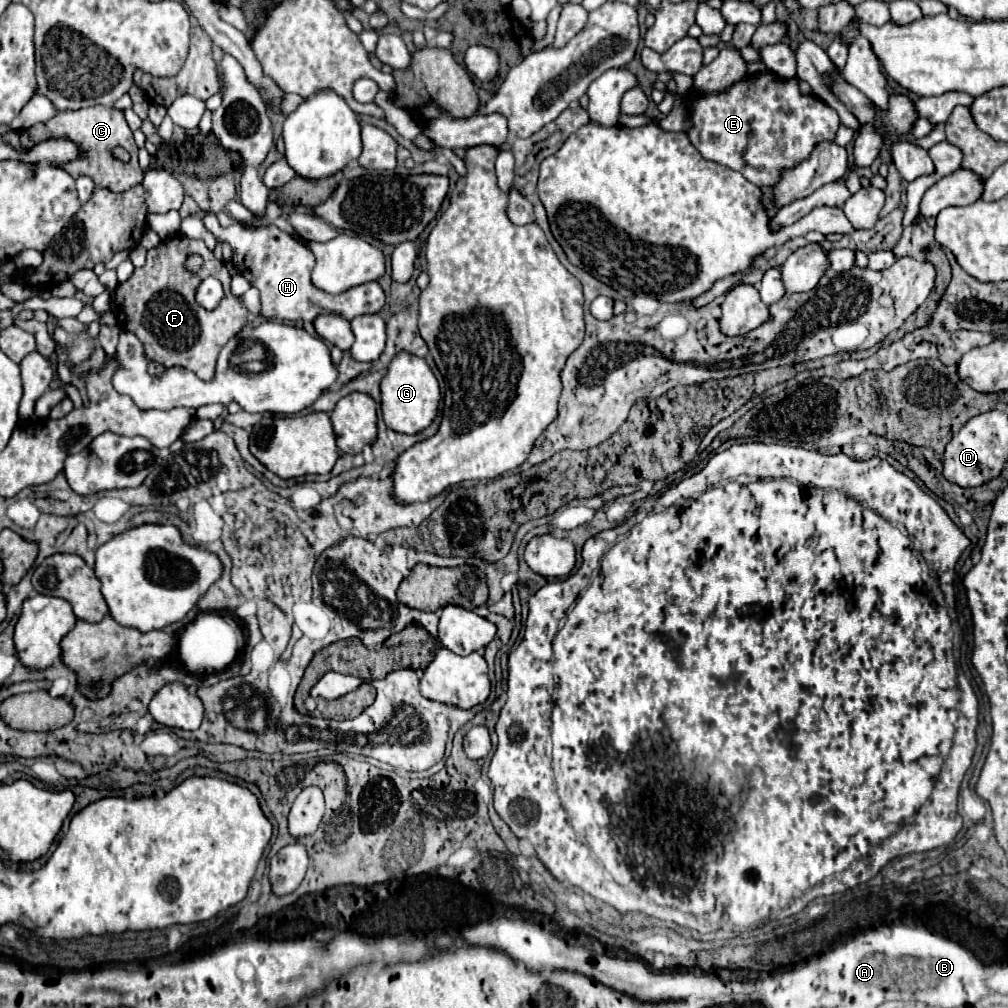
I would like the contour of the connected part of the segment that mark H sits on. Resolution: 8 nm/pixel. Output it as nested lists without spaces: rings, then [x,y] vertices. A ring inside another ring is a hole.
[[[204,213],[202,223],[218,241],[228,241],[232,245],[232,263],[248,279],[248,283],[260,291],[262,315],[266,319],[312,323],[316,317],[320,317],[320,313],[336,313],[344,319],[354,319],[358,315],[378,313],[386,303],[386,295],[378,281],[356,285],[340,295],[330,295],[322,289],[316,289],[310,279],[312,267],[316,263],[312,251],[302,241],[280,231],[274,225],[268,225],[264,229],[248,229],[240,223],[222,227],[214,213]]]

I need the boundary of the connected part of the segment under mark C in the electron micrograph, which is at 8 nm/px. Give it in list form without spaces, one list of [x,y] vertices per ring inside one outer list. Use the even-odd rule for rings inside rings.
[[[94,105],[94,107],[84,107],[78,111],[60,111],[56,113],[56,117],[48,119],[46,123],[36,123],[30,129],[20,133],[20,141],[24,149],[30,149],[32,145],[36,145],[42,139],[48,137],[68,137],[76,143],[80,143],[86,151],[86,157],[74,161],[74,163],[66,163],[64,169],[72,175],[72,177],[80,177],[80,175],[88,175],[92,177],[92,181],[96,183],[96,187],[104,187],[110,191],[128,191],[134,185],[138,185],[144,177],[144,171],[138,165],[138,147],[132,139],[132,131],[124,119],[124,113],[120,109],[114,107],[104,107],[104,105]],[[116,147],[124,147],[130,153],[130,161],[124,163],[120,159],[114,157],[114,149]]]

